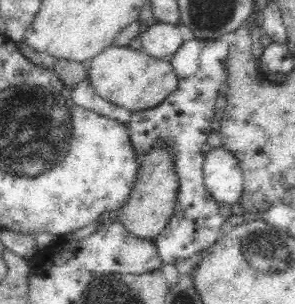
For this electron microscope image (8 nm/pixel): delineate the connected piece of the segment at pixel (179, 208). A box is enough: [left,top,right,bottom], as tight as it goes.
[125,39,229,264]

